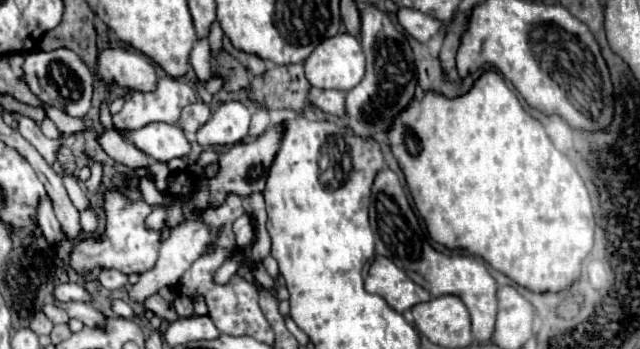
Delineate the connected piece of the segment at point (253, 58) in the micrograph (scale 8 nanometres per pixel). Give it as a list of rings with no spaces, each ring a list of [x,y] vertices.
[[[223,37],[223,49],[229,51],[229,53],[239,61],[239,63],[243,63],[243,65],[245,65],[249,71],[253,71],[255,75],[263,75],[263,73],[265,73],[265,61],[263,61],[261,57],[235,49],[227,37]]]

